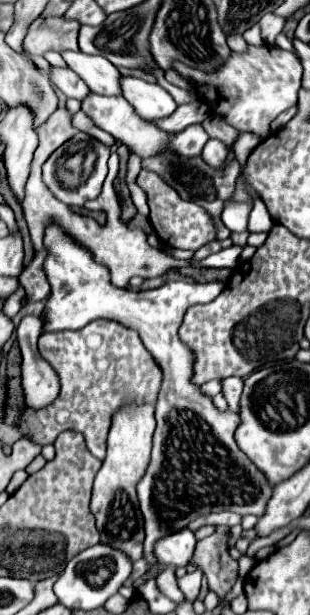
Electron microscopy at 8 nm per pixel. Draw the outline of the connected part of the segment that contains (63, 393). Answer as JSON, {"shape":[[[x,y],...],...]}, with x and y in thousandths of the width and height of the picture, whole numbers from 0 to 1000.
{"shape":[[[306,519],[281,532],[203,541],[145,541],[126,551],[126,577],[190,610],[190,646],[139,662],[74,662],[61,675],[68,707],[119,724],[177,720],[203,701],[248,701],[274,711],[274,724],[313,746],[339,743],[345,701],[365,668],[403,655],[500,655],[519,629],[519,607],[481,571],[468,571],[448,545],[377,522]]]}

